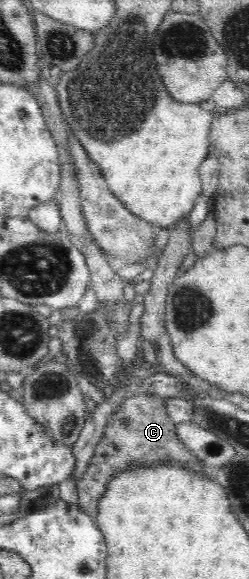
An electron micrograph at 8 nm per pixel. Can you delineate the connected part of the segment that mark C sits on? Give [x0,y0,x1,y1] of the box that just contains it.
[76,392,213,517]

